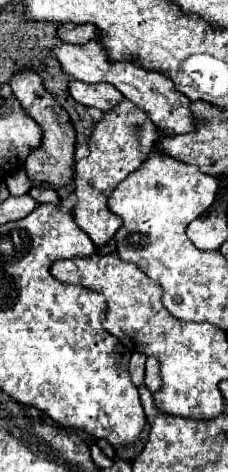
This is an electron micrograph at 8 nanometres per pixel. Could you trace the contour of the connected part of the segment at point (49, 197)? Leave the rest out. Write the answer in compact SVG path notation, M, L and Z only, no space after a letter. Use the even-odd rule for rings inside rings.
M33 187L31 189L31 197L37 203L53 203L53 205L59 205L59 195L53 189L37 189L37 187Z

